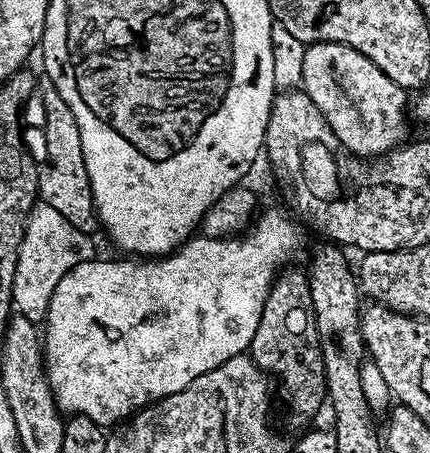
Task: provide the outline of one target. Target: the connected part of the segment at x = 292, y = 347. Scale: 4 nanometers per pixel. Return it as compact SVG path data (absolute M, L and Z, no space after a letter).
M286 269L275 278L268 297L264 301L264 313L260 313L260 325L256 325L256 337L252 337L248 352L254 364L267 376L273 377L286 390L290 403L302 415L314 415L327 402L326 366L322 356L322 339L316 329L316 317L312 309L312 293L307 272Z

